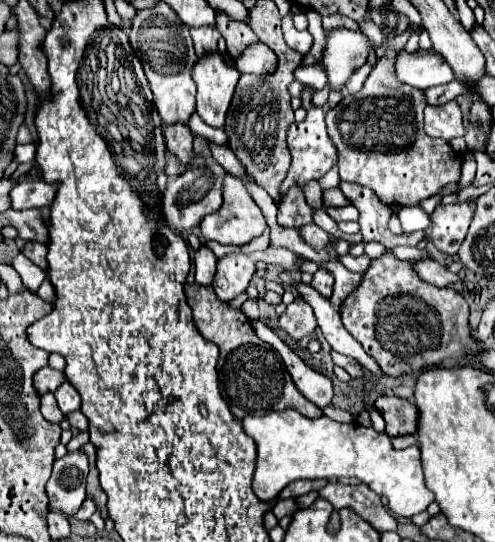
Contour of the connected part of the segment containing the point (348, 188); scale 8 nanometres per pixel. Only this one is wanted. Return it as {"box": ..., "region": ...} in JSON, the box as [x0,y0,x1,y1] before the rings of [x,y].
{"box":[340,183,424,255],"region":[[[340,183],[340,191],[344,195],[348,195],[348,201],[360,211],[360,233],[364,237],[362,243],[354,245],[350,249],[352,255],[362,255],[364,253],[364,245],[370,241],[378,241],[384,247],[392,249],[396,245],[412,245],[416,247],[418,241],[424,239],[424,233],[410,233],[410,235],[394,235],[388,229],[388,219],[392,215],[390,207],[384,207],[380,203],[380,199],[376,199],[376,195],[372,195],[372,191],[368,191],[366,187],[356,187],[354,183]]]}

